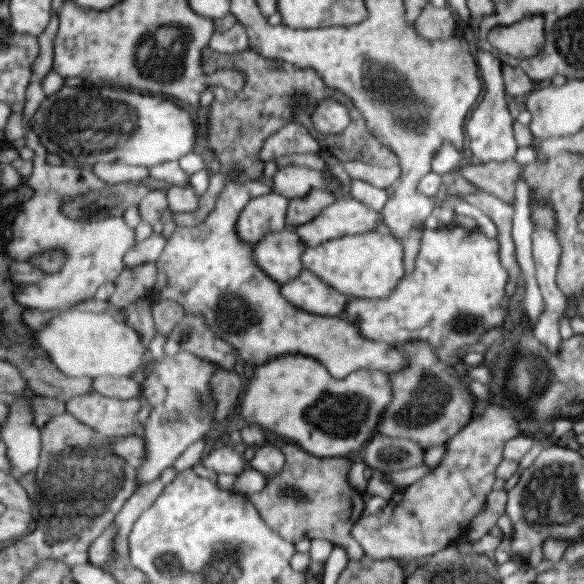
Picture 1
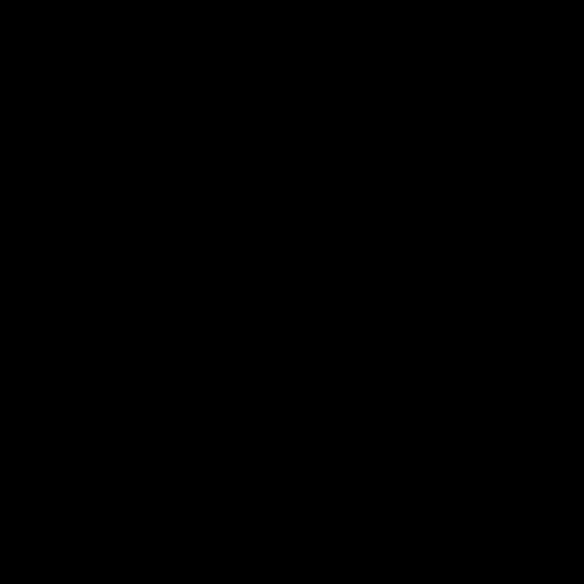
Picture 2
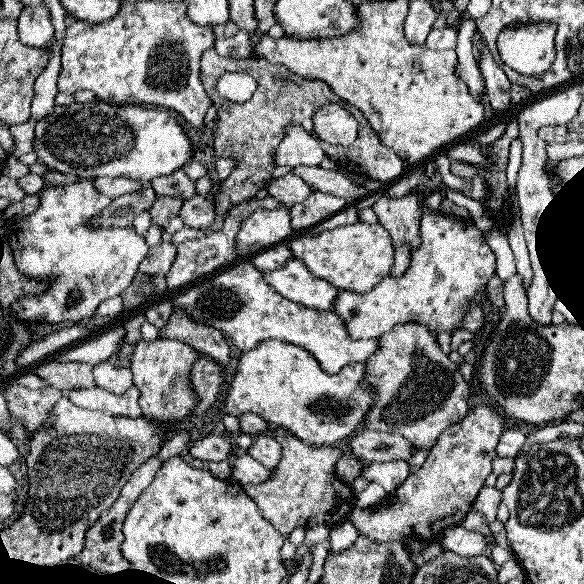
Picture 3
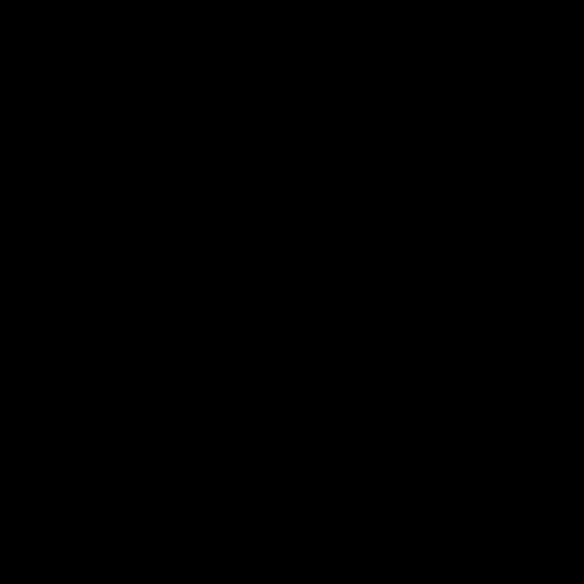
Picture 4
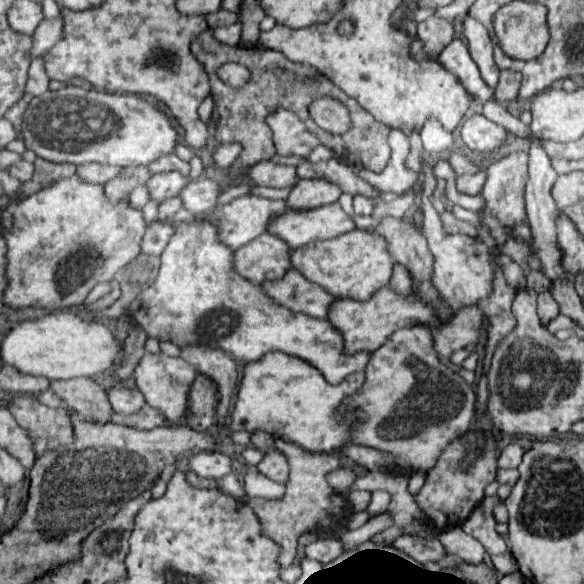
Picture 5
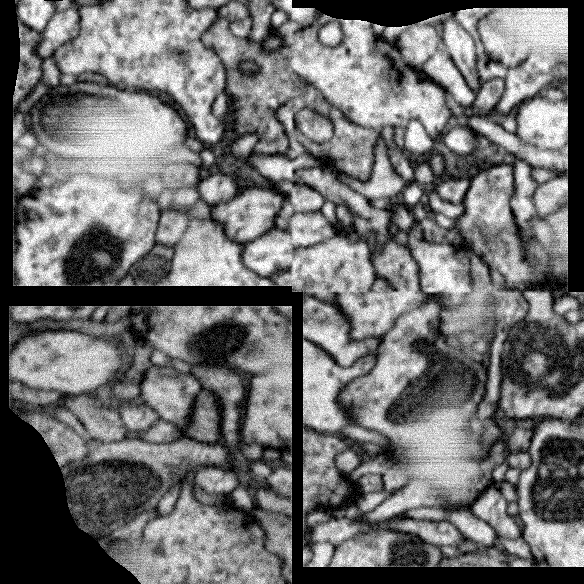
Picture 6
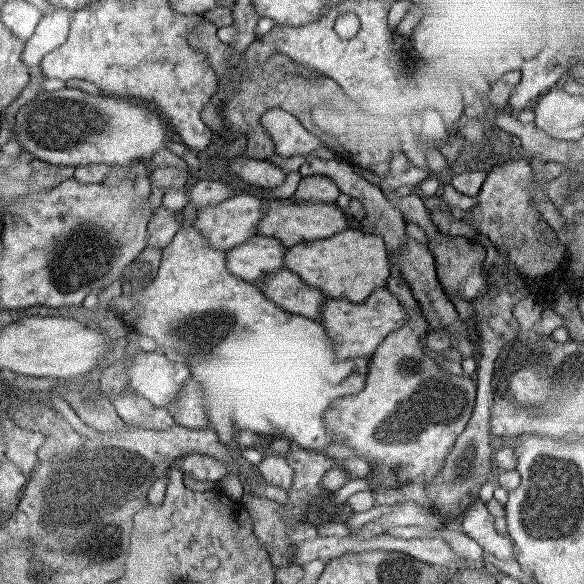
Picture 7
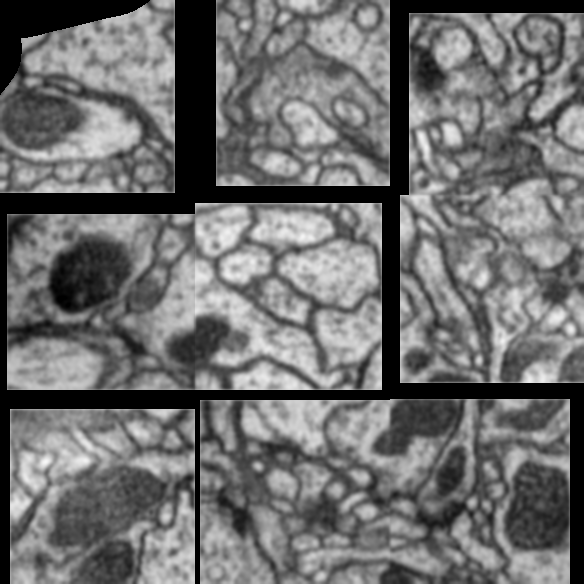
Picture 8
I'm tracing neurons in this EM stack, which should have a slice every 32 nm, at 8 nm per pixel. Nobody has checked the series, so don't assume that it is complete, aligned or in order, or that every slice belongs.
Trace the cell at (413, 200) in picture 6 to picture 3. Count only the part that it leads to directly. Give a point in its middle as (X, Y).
(450, 270)

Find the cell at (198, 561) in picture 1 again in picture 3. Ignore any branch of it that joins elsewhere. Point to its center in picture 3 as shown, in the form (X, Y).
(189, 530)

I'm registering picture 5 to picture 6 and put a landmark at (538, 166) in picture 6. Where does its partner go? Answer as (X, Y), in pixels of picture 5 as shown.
(554, 158)

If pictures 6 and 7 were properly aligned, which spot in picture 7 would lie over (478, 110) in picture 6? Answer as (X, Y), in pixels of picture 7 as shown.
(494, 102)

